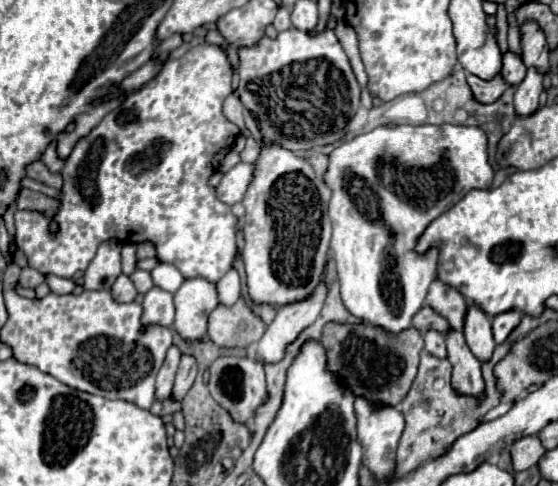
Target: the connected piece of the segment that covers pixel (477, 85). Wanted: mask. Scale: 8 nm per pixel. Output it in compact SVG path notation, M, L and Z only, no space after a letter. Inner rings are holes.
M468 74L468 84L474 92L474 98L480 100L482 104L490 104L492 100L498 100L502 96L502 92L508 88L508 84L504 82L504 78L500 74L496 74L490 80L482 80L474 74Z

